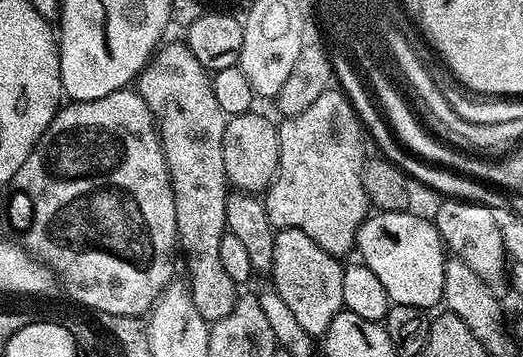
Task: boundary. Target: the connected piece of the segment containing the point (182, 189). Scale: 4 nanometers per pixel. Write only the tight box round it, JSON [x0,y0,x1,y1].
[135,42,239,325]

